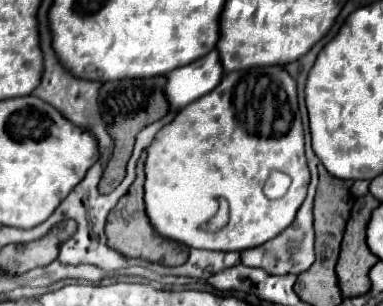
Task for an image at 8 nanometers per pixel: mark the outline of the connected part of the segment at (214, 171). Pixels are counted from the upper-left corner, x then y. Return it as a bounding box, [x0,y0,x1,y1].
[145,66,309,252]

